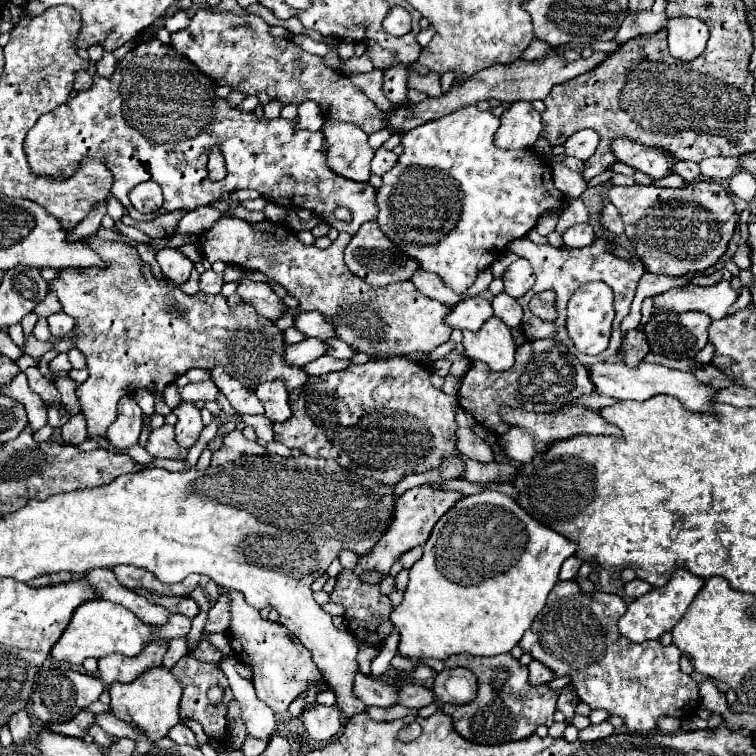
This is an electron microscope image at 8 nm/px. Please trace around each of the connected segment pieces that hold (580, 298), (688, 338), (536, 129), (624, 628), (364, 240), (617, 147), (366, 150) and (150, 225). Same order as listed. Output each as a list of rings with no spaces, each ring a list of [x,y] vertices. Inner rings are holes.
[[[587,282],[583,284],[569,300],[567,308],[567,330],[579,352],[599,354],[607,348],[611,336],[611,324],[615,318],[613,310],[613,290],[603,282]]]
[[[655,312],[645,324],[645,334],[653,354],[673,360],[693,358],[709,342],[707,328],[711,320],[705,312]]]
[[[513,102],[501,116],[501,126],[495,134],[495,144],[503,150],[533,148],[543,130],[541,114],[531,102]]]
[[[675,570],[669,584],[663,588],[653,588],[645,596],[633,600],[627,606],[627,612],[619,618],[619,632],[629,638],[631,642],[645,642],[645,640],[657,640],[661,634],[671,632],[671,628],[683,618],[689,604],[697,596],[697,592],[703,588],[705,580],[693,576],[689,570]]]
[[[375,220],[363,224],[359,232],[351,238],[349,246],[345,248],[345,264],[355,276],[363,278],[371,286],[387,286],[393,282],[405,282],[409,280],[409,276],[413,276],[413,272],[421,268],[417,260],[409,260],[409,256],[405,256],[397,246],[391,244],[391,240],[381,232],[381,228],[377,228]]]
[[[617,138],[613,142],[613,154],[617,160],[629,164],[631,168],[649,174],[651,178],[663,178],[673,174],[673,164],[677,162],[673,154],[661,148],[649,148],[625,138]]]
[[[325,122],[323,126],[323,134],[325,134],[325,142],[327,142],[327,160],[329,166],[335,174],[355,180],[355,182],[369,182],[371,178],[371,160],[375,156],[375,148],[371,148],[367,144],[367,134],[357,128],[355,124],[347,124],[347,122]]]
[[[181,210],[181,212],[167,212],[167,214],[163,214],[163,216],[157,216],[157,218],[151,220],[151,222],[139,222],[139,220],[133,220],[133,218],[129,218],[129,216],[123,216],[123,222],[139,228],[141,232],[145,232],[145,234],[151,236],[151,238],[171,238],[171,236],[175,234],[175,228],[177,228],[179,220],[181,220],[185,214],[187,214],[185,210]]]

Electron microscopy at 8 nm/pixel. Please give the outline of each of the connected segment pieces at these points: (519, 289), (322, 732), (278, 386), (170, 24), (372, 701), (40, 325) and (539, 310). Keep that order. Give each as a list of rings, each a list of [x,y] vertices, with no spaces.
[[[525,258],[515,260],[503,274],[505,292],[513,298],[521,298],[525,292],[529,292],[535,284],[535,272],[531,264]]]
[[[313,704],[313,708],[301,714],[301,720],[309,736],[317,742],[329,742],[341,730],[341,712],[335,706]]]
[[[273,380],[273,382],[265,382],[261,384],[261,388],[257,388],[257,398],[263,402],[265,406],[265,416],[275,424],[275,422],[285,422],[291,416],[291,408],[289,408],[289,394],[287,388],[281,380]]]
[[[175,12],[175,14],[165,22],[165,28],[173,34],[173,32],[179,32],[181,28],[185,28],[187,24],[189,24],[187,12]]]
[[[357,672],[353,680],[353,694],[359,696],[359,700],[367,706],[393,706],[397,704],[397,694],[393,692],[393,686],[381,682],[379,678],[365,676]]]
[[[39,318],[39,320],[37,320],[37,324],[35,324],[35,328],[33,328],[33,334],[35,334],[35,338],[41,340],[41,342],[47,342],[47,340],[51,338],[49,324],[47,324],[45,318]]]
[[[539,292],[531,298],[531,312],[537,318],[543,320],[555,320],[557,312],[555,312],[555,294],[553,292]]]

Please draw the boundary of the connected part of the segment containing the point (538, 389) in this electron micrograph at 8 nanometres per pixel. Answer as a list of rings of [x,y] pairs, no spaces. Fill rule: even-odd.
[[[535,340],[535,342],[525,342],[523,346],[519,346],[515,350],[515,364],[513,368],[505,370],[505,372],[493,372],[485,362],[473,362],[469,372],[463,376],[461,380],[461,388],[459,388],[459,404],[465,412],[473,414],[473,418],[485,426],[487,430],[495,432],[495,434],[505,434],[509,430],[509,426],[505,422],[501,422],[499,418],[499,408],[501,406],[521,406],[525,404],[525,410],[533,410],[533,412],[557,412],[561,406],[573,402],[579,396],[591,394],[595,390],[595,384],[589,376],[589,368],[583,366],[575,354],[569,354],[569,350],[565,348],[565,344],[557,342],[557,340]]]

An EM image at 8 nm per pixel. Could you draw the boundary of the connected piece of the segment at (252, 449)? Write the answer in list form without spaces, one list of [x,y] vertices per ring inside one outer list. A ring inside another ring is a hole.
[[[233,430],[231,434],[227,434],[227,436],[225,436],[221,450],[213,452],[211,464],[213,464],[213,466],[221,466],[221,464],[225,464],[225,462],[239,460],[241,456],[249,456],[249,454],[263,454],[263,452],[265,452],[265,448],[263,448],[263,446],[259,446],[257,442],[247,440],[239,430]]]

